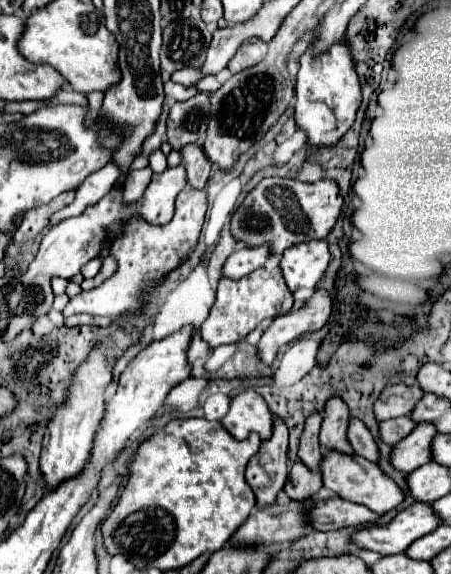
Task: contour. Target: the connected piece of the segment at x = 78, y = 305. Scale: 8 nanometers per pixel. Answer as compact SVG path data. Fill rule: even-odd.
M187 186L185 190L179 192L175 200L175 216L169 224L163 226L151 226L143 222L141 218L133 218L125 230L123 236L117 238L109 250L109 256L117 260L117 270L111 278L107 278L103 284L89 292L81 292L79 296L71 298L69 304L63 310L63 316L87 312L95 316L119 316L125 310L139 310L141 300L139 296L151 288L155 288L167 272L177 268L183 258L191 254L191 250L197 244L201 226L203 226L203 216L207 212L207 194L203 190Z

